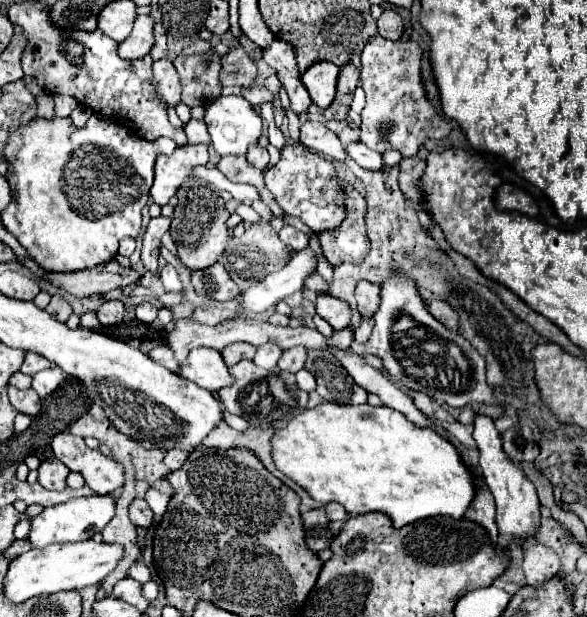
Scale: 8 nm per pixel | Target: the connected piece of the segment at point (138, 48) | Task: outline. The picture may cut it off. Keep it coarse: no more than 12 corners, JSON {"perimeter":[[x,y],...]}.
{"perimeter":[[138,16],[118,56],[146,56],[154,44],[152,16]]}

